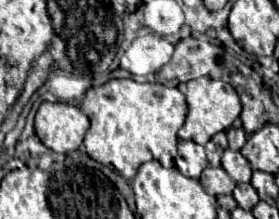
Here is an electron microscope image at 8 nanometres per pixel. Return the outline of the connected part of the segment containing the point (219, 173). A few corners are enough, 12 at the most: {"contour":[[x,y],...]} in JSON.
{"contour":[[207,166],[201,186],[211,196],[230,195],[235,180],[223,168]]}

